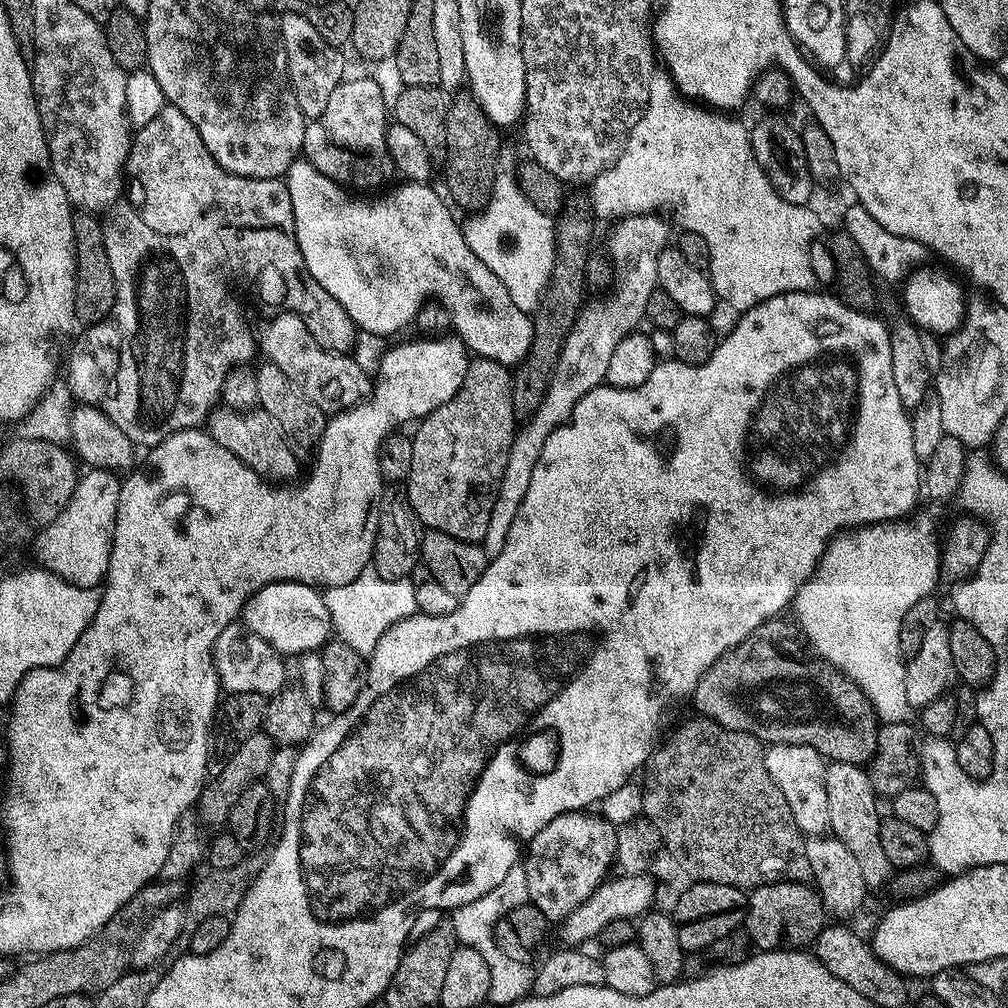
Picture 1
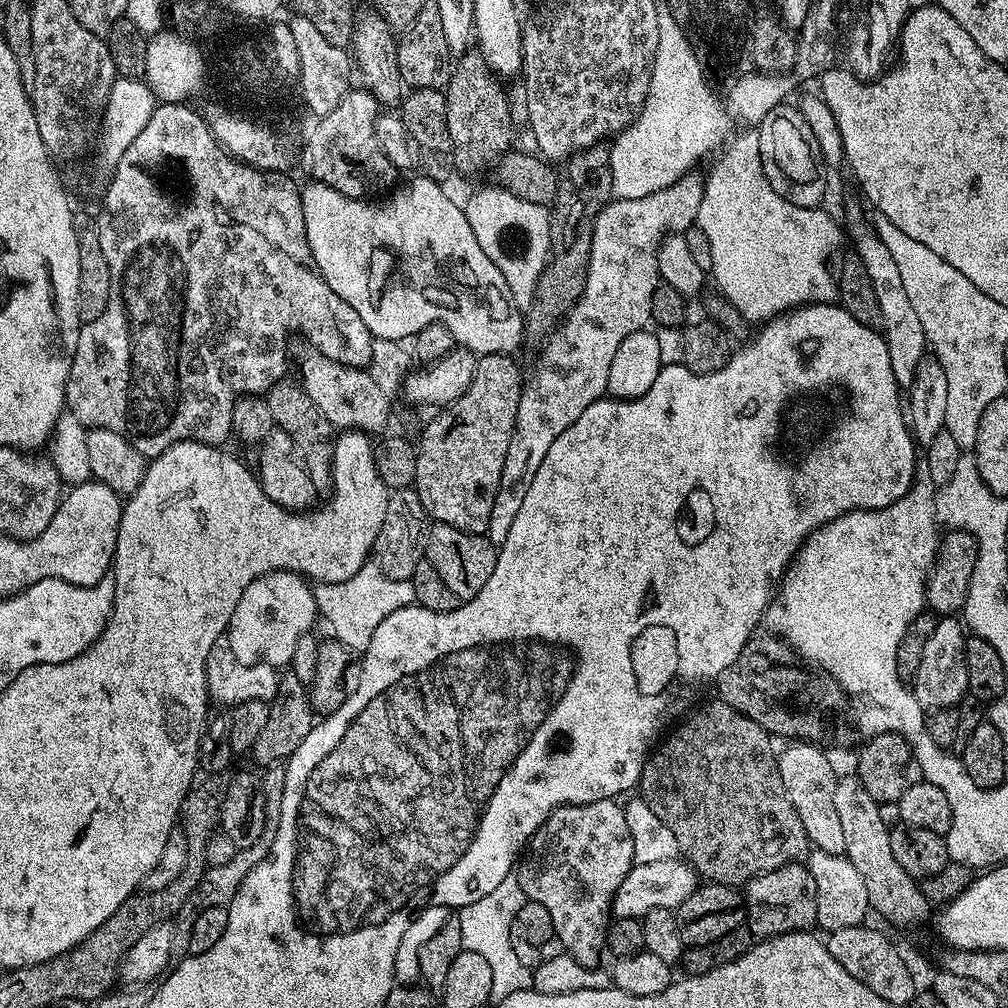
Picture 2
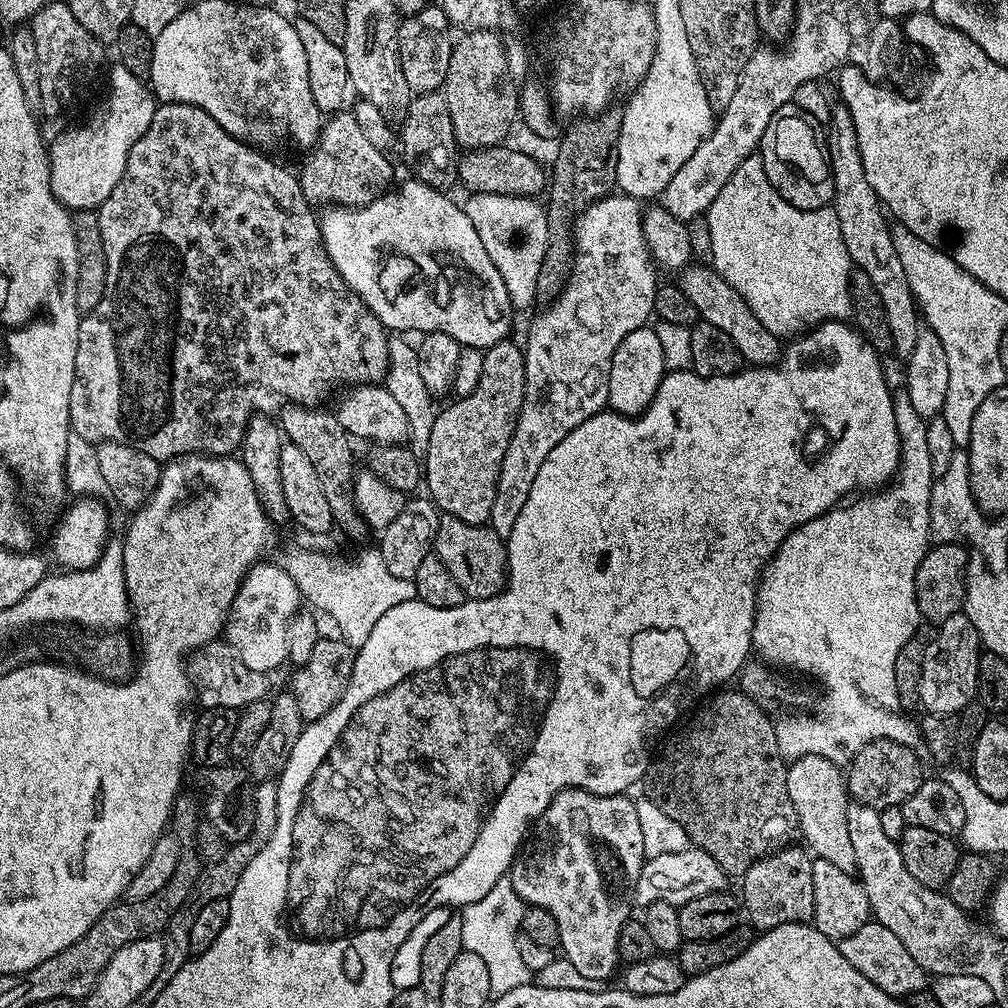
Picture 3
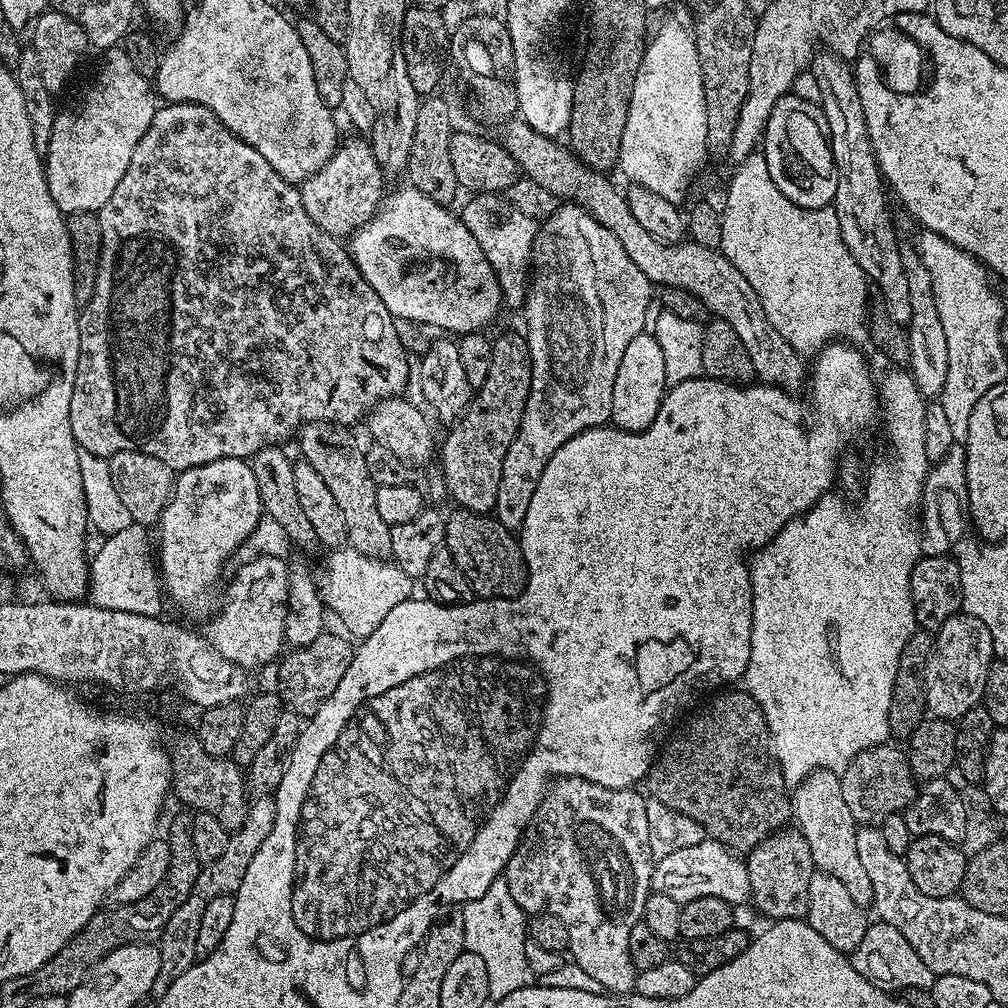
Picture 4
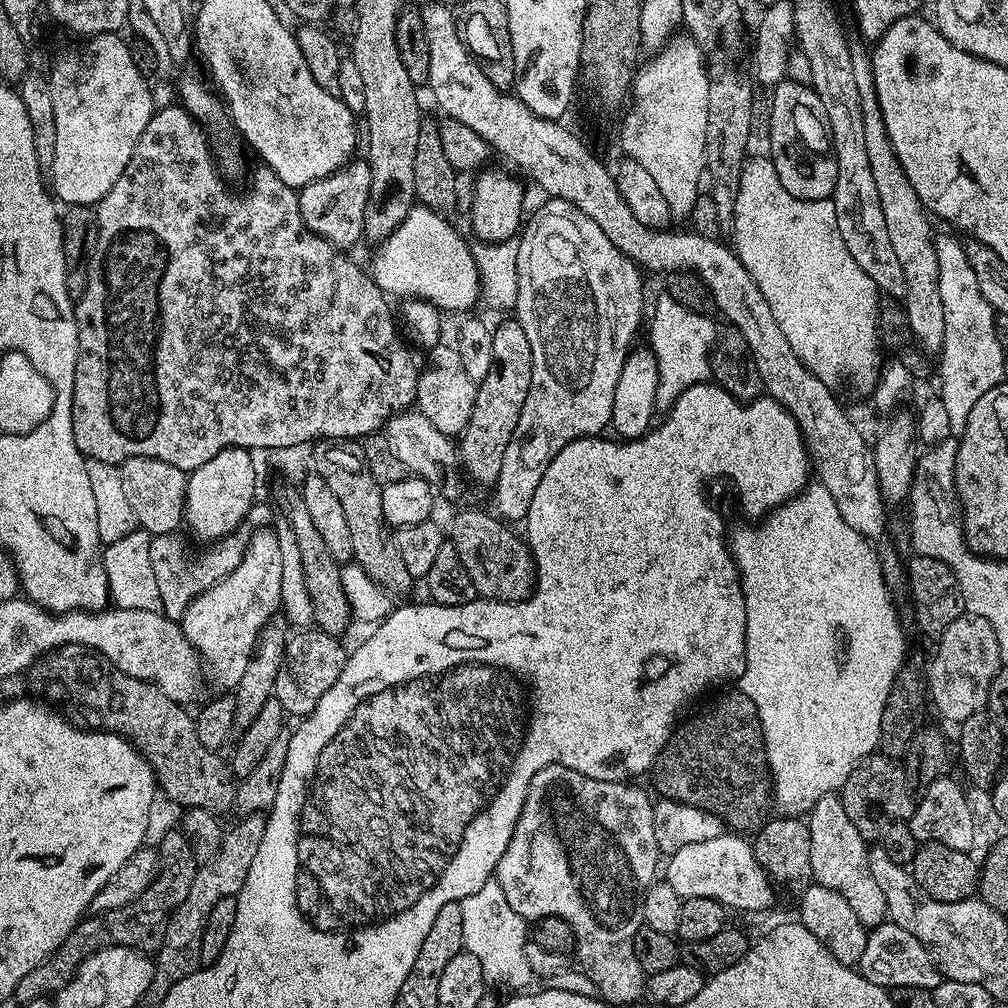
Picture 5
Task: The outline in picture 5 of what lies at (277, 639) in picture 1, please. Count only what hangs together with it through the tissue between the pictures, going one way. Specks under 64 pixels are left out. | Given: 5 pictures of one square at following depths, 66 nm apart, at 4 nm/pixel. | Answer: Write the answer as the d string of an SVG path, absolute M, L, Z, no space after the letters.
M256 530L247 541L245 556L237 568L216 584L189 602L188 609L182 619L182 627L190 646L194 646L205 665L212 667L212 676L221 684L221 689L235 689L236 684L246 674L246 666L250 666L250 658L254 654L256 644L260 640L260 631L266 627L277 614L282 594L282 561L278 548L278 538L272 530Z

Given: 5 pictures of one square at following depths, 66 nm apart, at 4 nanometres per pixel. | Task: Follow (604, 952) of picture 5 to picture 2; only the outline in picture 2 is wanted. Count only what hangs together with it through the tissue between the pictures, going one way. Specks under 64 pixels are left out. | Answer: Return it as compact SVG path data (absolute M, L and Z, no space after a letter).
M610 799L589 804L566 804L563 808L555 808L548 821L528 841L515 873L525 897L546 906L552 919L555 939L564 943L563 951L588 968L595 968L601 963L600 951L603 953L606 948L612 900L618 886L622 886L632 869L635 858L634 842L631 841L630 828L626 822L627 814L616 803L615 799Z

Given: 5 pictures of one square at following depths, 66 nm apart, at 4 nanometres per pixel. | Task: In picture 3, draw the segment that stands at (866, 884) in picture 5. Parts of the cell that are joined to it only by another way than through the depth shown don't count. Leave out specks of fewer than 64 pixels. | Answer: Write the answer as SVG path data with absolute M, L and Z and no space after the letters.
M803 756L791 761L786 774L786 790L796 811L799 835L802 840L804 836L803 843L810 849L811 855L817 860L832 862L838 870L855 873L854 849L846 827L850 797L841 765L816 756Z

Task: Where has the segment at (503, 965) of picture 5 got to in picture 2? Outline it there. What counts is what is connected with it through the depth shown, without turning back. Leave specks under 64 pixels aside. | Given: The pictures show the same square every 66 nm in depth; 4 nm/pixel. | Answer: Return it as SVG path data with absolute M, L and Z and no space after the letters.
M515 875L502 878L498 887L490 890L486 898L478 898L478 902L470 902L470 906L459 909L460 925L462 926L463 951L479 954L486 958L492 975L492 1000L505 1000L510 994L529 991L532 987L533 969L522 966L518 962L518 952L512 945L512 923L522 909L526 897L522 886L516 881Z

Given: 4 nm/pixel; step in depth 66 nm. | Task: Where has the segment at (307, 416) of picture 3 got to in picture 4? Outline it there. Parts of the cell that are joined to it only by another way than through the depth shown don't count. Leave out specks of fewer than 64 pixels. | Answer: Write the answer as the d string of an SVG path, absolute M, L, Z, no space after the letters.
M310 422L301 426L298 433L300 452L303 459L322 477L330 494L334 494L334 502L338 502L338 510L342 510L342 518L346 518L347 547L360 551L362 555L384 558L390 553L391 527L378 514L376 506L376 489L378 485L370 478L370 470L366 470L365 449L351 436L349 429L342 424L330 422Z

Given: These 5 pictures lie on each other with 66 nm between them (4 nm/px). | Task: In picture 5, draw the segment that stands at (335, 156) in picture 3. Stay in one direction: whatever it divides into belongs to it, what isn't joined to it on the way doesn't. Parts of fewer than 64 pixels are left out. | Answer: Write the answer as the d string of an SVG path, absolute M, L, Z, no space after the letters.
M353 158L338 170L334 170L334 174L326 178L318 178L305 188L299 189L300 213L304 225L323 240L329 240L336 248L352 250L348 248L354 247L359 242L360 236L362 240L365 235L364 219L371 181L372 171L367 159Z

